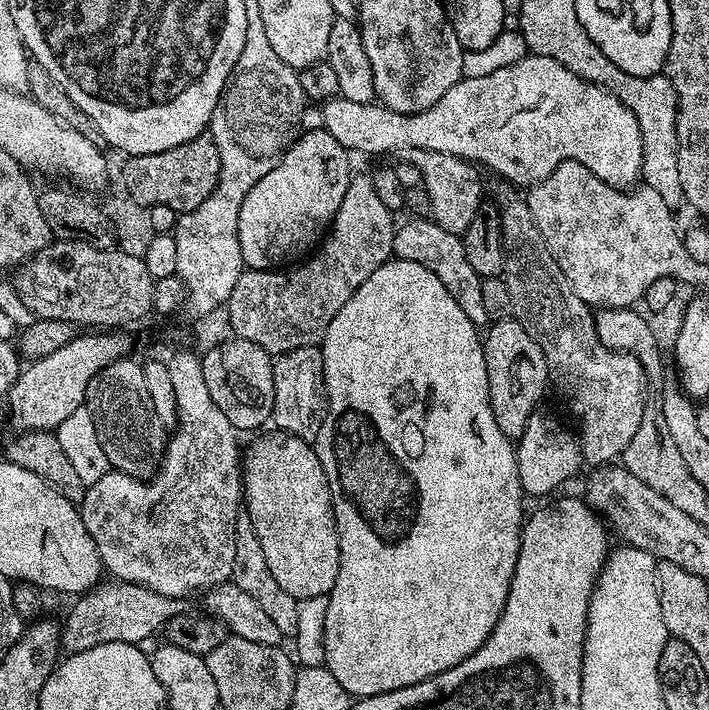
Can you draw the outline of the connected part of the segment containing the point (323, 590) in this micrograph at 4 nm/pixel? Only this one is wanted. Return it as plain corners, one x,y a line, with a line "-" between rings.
279,430
265,431
249,448
242,452
242,504
250,522
254,522
254,534
262,542
262,554
266,554
266,566
278,581
278,586
298,600
327,596
338,578
340,565
340,539
332,509
332,495
320,455
309,441

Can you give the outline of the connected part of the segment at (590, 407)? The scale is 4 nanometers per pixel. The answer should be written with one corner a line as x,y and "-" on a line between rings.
504,186
498,199
498,215
500,217
500,241
504,244
504,271
502,279
510,294
512,316
538,342
542,354
546,358
546,366
551,383
568,399
576,420
580,423
578,439
580,455
588,466
608,466
615,458
623,457
626,446
630,446
630,438
638,434
638,426
642,426
642,418
646,401
644,401
645,365
631,352
613,350
596,335
596,322
591,307
584,304
568,284
558,262
551,256
542,234
531,216
527,199
515,187

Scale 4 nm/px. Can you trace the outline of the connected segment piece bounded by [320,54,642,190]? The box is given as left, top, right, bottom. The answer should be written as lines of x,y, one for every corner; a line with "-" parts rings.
529,54
518,62
514,62
514,66
502,66
502,70
494,70
494,74
482,74
482,78
464,76
454,86
450,86
450,90
446,90
446,94
442,94
442,98
438,98
438,102
434,102
434,106
430,106
413,116
398,114
394,110
384,107
379,102
363,104
362,102
350,102
343,98
323,101
321,108
324,108
320,112
321,118
324,119
322,121
324,131
330,133
344,149
352,154
355,154
355,152
365,152
368,156
380,156
383,152
400,152
400,154
404,154
410,148
430,150
432,153
441,152
442,154
456,156
459,160
465,162
475,162
477,165
485,164
486,167
497,172
504,179
504,182
512,186
521,186
520,184
533,186
538,184
552,174
560,163
564,163
567,160
581,163
582,166
586,166
587,170
592,171
594,175
600,178
602,182
606,182
615,188
631,189
641,179
642,134
638,130
638,120
634,118
632,111
607,88
600,88
596,84
591,84
589,80
578,78
578,74
566,70
566,66
562,66
549,56
533,56

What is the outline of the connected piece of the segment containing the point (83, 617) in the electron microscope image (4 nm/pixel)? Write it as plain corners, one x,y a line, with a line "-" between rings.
124,580
115,582
101,582
91,592
81,595
75,601
76,604
68,612
68,617
62,620
60,629
60,647
65,653
81,652
90,650
90,646
102,646
106,642
126,642
127,644
143,645
143,640
148,640
156,631
167,625
171,616
179,616
189,611
189,601
184,598
158,594
141,584
127,584

